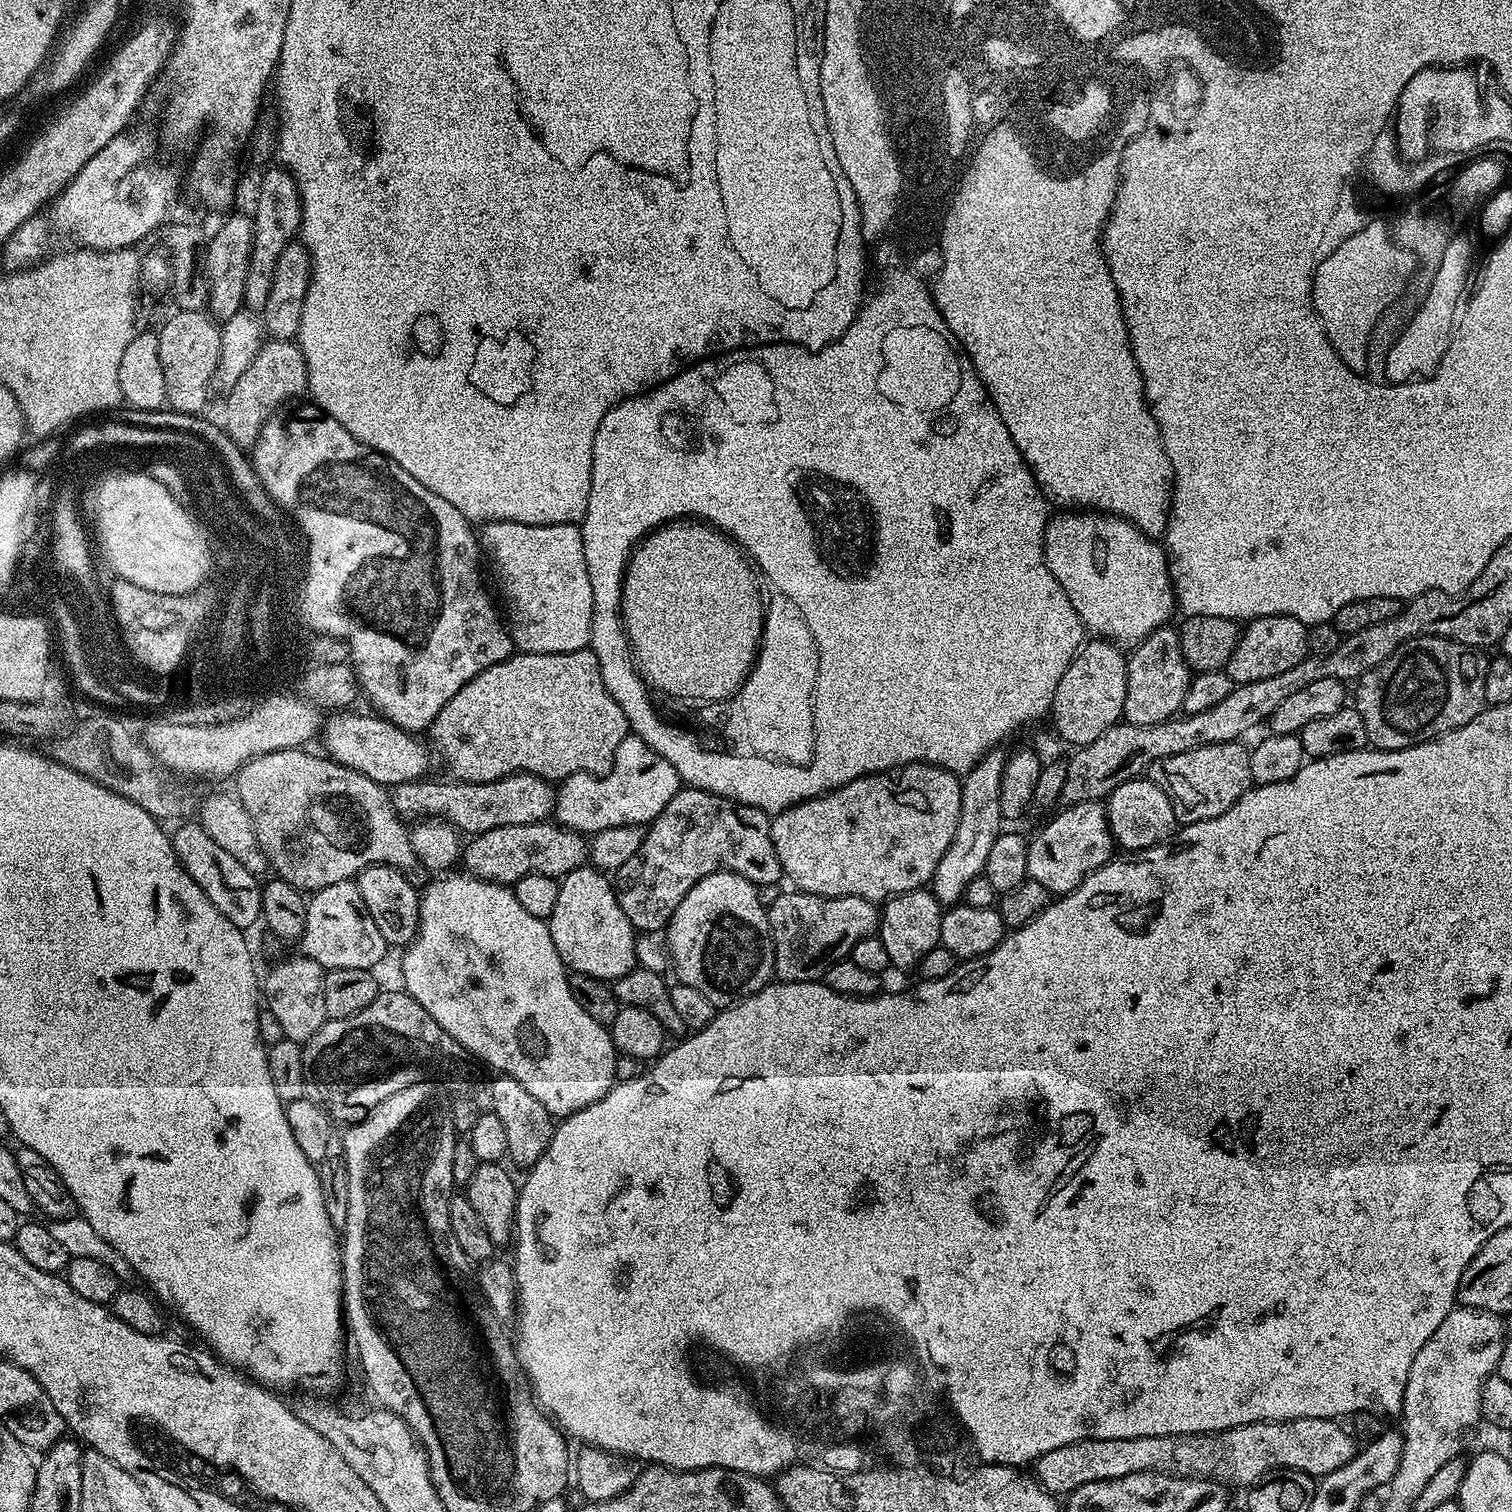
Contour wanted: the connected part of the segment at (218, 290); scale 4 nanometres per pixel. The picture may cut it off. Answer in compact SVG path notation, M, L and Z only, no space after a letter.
M233 211L231 214L233 216L228 216L225 218L224 221L221 222L220 224L220 229L217 230L216 233L213 234L212 236L212 241L209 242L207 241L206 244L206 251L203 253L202 256L202 271L206 277L206 283L208 286L208 303L206 305L207 311L210 313L211 318L214 319L216 322L223 322L226 321L234 316L236 312L239 312L241 310L242 305L244 303L244 291L246 290L246 274L248 273L248 259L250 258L250 250L252 249L252 235L254 234L254 226L252 225L252 217L251 215L245 214L243 216L242 213Z

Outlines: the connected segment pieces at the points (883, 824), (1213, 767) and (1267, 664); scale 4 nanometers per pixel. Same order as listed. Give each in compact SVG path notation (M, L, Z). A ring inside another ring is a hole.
M906 764L903 768L897 768L890 772L852 780L832 792L825 792L823 796L815 796L802 801L801 804L795 804L786 810L775 813L771 817L770 838L774 842L774 850L778 854L781 873L787 879L789 876L796 883L793 885L801 892L819 896L853 896L854 898L866 898L873 902L891 900L893 896L903 892L924 888L938 870L938 862L942 862L942 854L946 854L950 842L954 842L954 830L958 830L958 814L962 806L961 781L961 777L957 773L947 772L945 768L935 768L932 764Z
M1240 742L1211 744L1186 750L1186 754L1155 760L1148 768L1147 779L1152 780L1166 798L1170 798L1170 806L1174 806L1174 814L1181 825L1218 818L1218 814L1230 810L1230 806L1234 806L1234 802L1253 787L1250 751L1242 745Z
M1260 616L1247 621L1226 665L1233 685L1262 682L1273 674L1282 674L1282 670L1290 670L1290 666L1298 666L1298 662L1309 655L1308 629L1309 625L1289 616Z

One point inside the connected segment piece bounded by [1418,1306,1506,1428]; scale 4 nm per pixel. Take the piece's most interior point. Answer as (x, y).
(1467, 1348)

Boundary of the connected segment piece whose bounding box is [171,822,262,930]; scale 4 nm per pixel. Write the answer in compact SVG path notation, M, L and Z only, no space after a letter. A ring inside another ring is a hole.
M199 822L184 823L177 823L176 832L171 833L174 854L179 858L180 865L184 867L186 874L190 874L190 878L194 878L194 882L198 882L198 886L202 886L206 898L210 898L210 902L214 902L214 906L218 906L218 910L222 910L222 914L226 914L226 918L234 922L234 926L248 930L255 920L261 919L262 884L261 881L256 881L259 880L257 873L246 870L246 866L242 866L238 858L232 857L227 850L222 850L222 846L218 846L218 842L214 842L214 838L206 834Z

